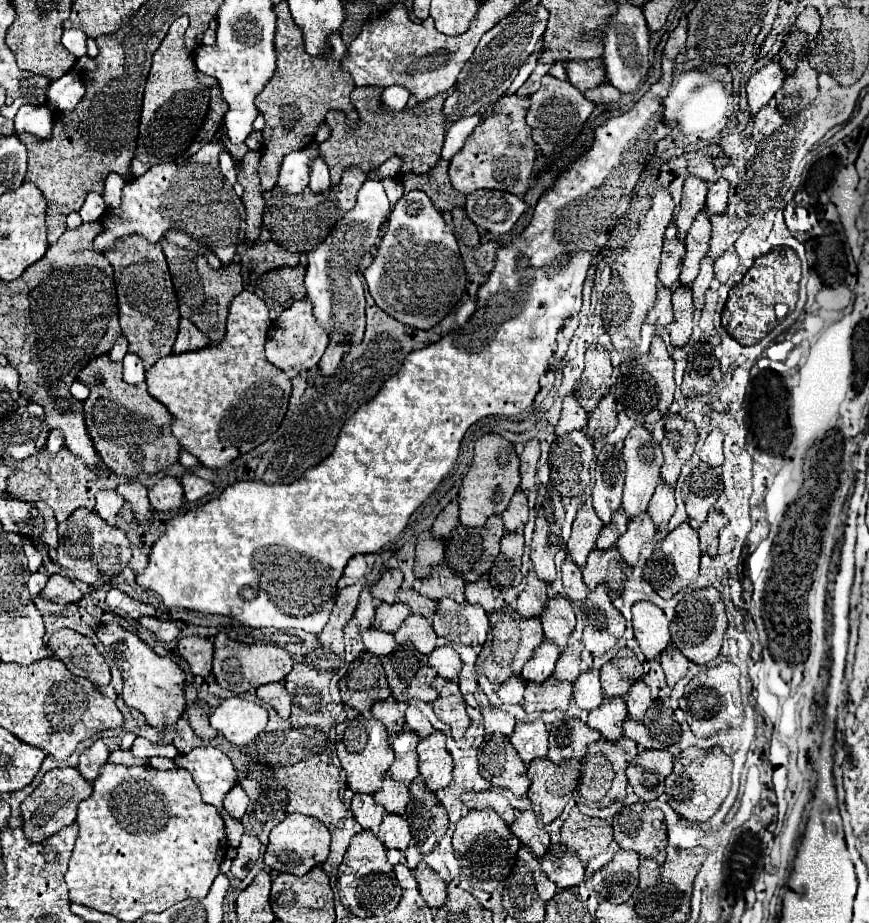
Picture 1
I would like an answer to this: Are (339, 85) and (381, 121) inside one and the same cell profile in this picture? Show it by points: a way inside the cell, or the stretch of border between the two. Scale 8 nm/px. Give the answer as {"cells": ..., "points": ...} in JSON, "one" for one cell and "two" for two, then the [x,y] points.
{"cells":"two","points":[[324,123],[328,112],[339,110],[345,114],[347,125],[350,128],[356,129],[359,122],[358,111],[353,107],[350,100],[355,87]]}

